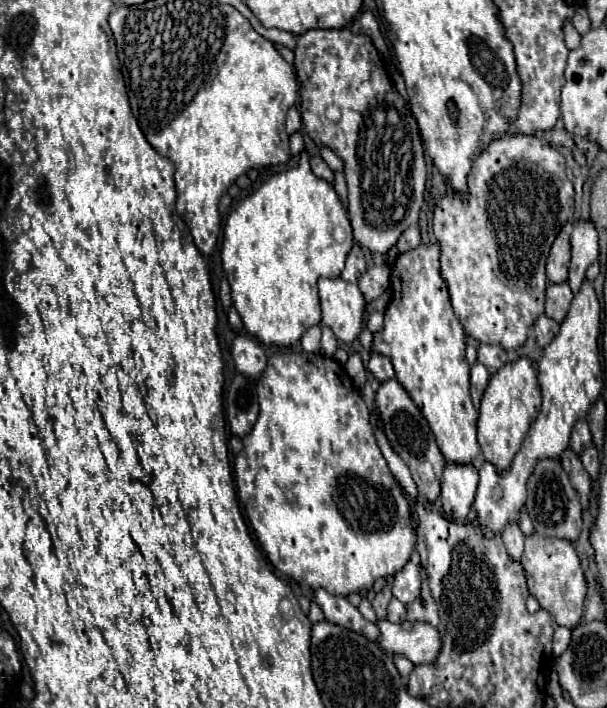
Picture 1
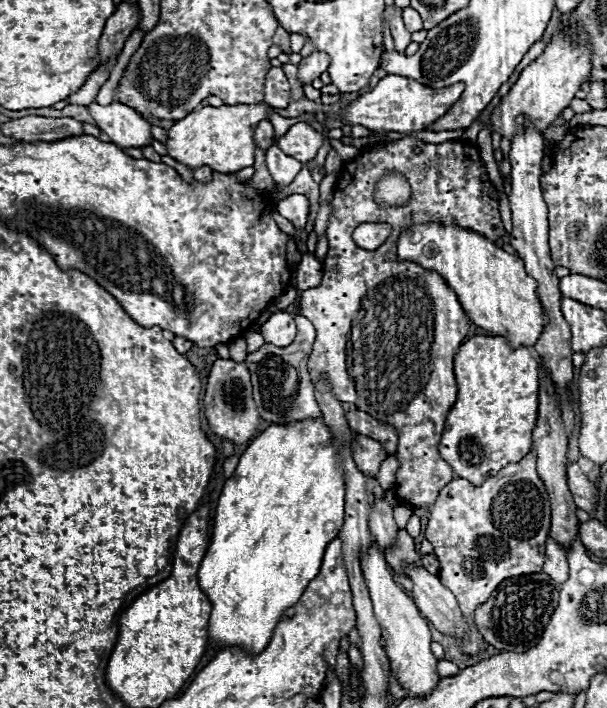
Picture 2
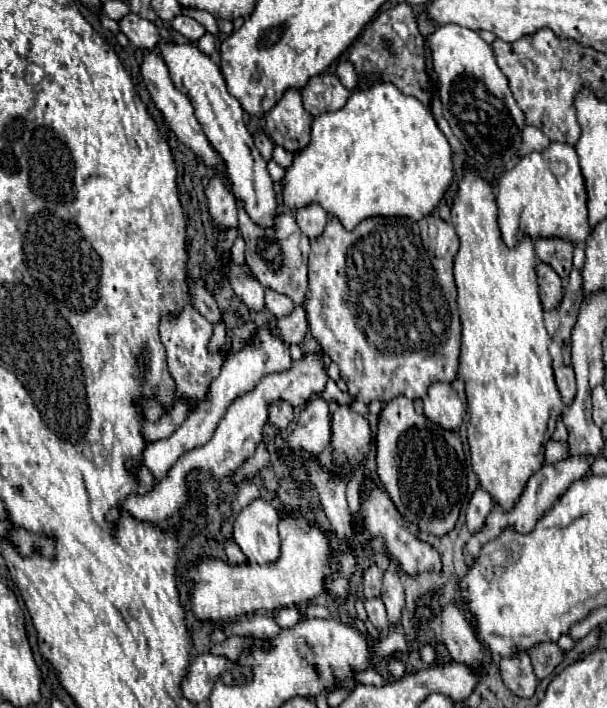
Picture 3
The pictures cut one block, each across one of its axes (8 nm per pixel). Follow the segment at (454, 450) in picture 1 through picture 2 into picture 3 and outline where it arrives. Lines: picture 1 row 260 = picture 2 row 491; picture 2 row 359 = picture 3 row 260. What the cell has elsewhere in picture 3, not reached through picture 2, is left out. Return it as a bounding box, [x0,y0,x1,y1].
[306,214,460,404]

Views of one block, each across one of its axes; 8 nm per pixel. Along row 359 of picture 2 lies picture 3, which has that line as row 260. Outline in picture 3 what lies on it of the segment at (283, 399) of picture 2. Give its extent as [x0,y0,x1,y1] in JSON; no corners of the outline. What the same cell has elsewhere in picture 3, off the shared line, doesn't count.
[238,202,310,304]

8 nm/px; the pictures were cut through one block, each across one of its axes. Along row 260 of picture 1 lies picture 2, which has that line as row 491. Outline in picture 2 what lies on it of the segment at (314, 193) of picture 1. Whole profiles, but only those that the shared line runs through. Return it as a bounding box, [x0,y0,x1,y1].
[198,418,344,656]

